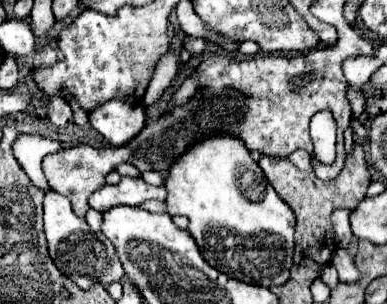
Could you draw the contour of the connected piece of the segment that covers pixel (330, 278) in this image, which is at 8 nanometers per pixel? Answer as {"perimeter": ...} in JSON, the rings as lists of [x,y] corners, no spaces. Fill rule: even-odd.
{"perimeter":[[[325,264],[323,266],[323,272],[321,272],[321,280],[329,286],[329,288],[335,288],[337,286],[337,272],[335,272],[335,266],[333,264]]]}

